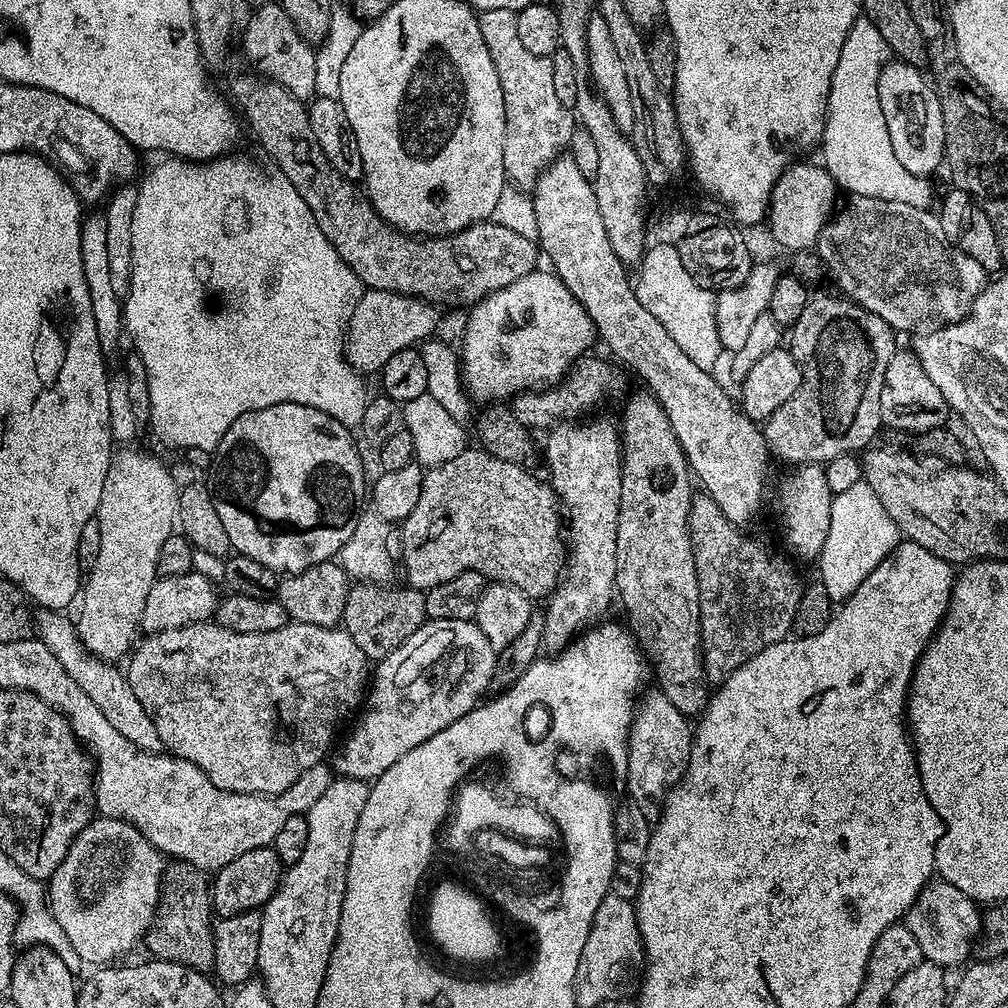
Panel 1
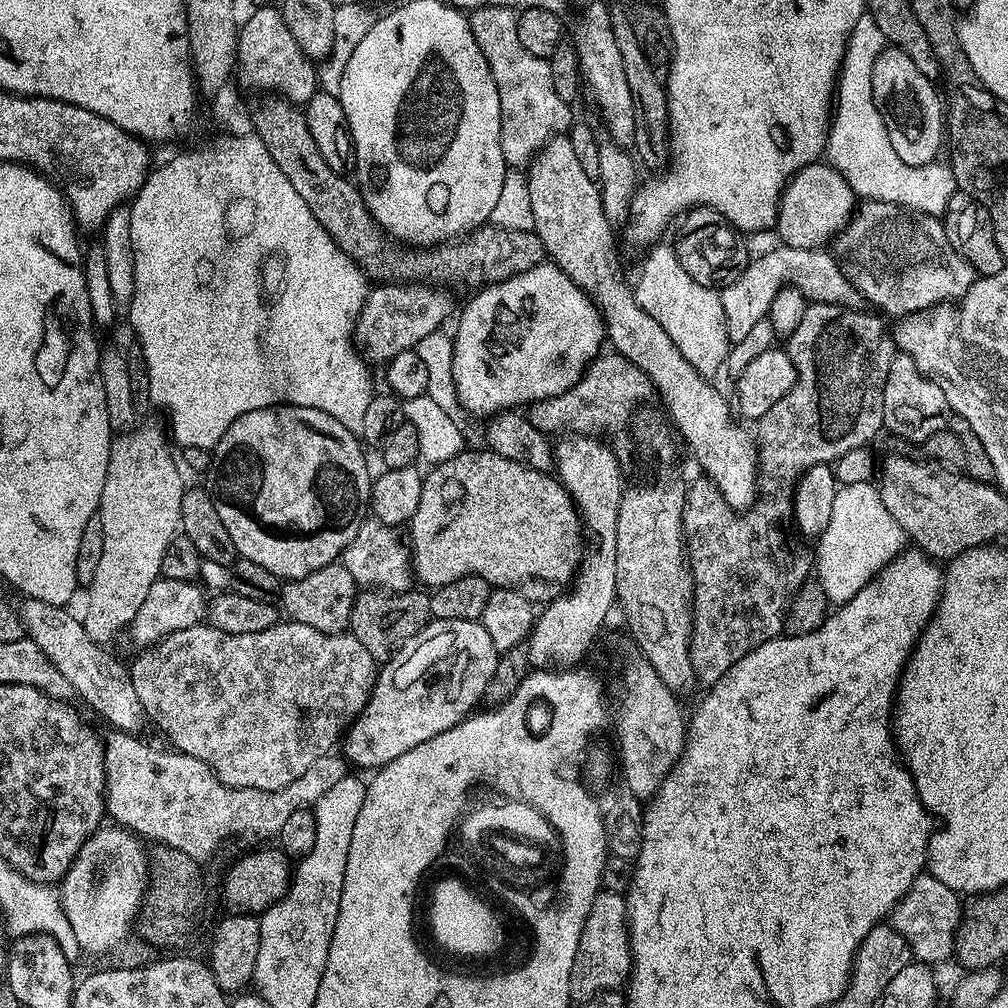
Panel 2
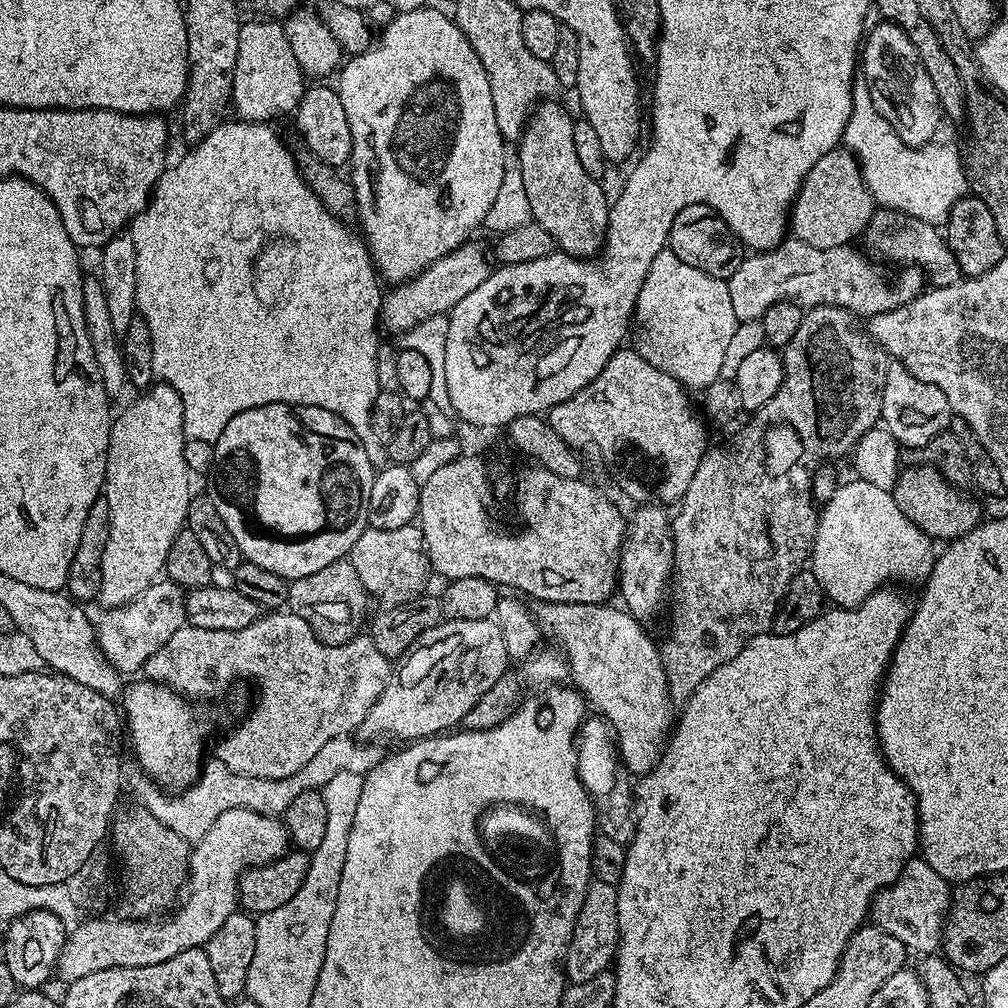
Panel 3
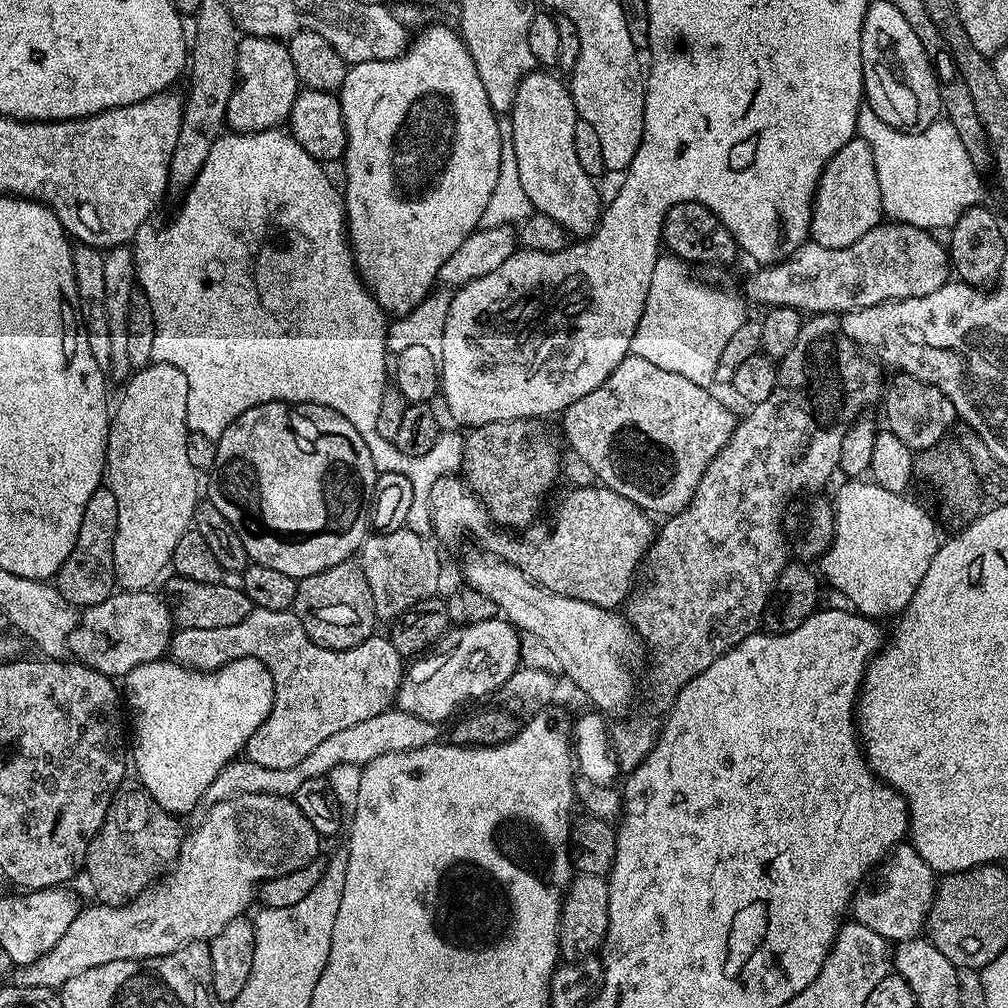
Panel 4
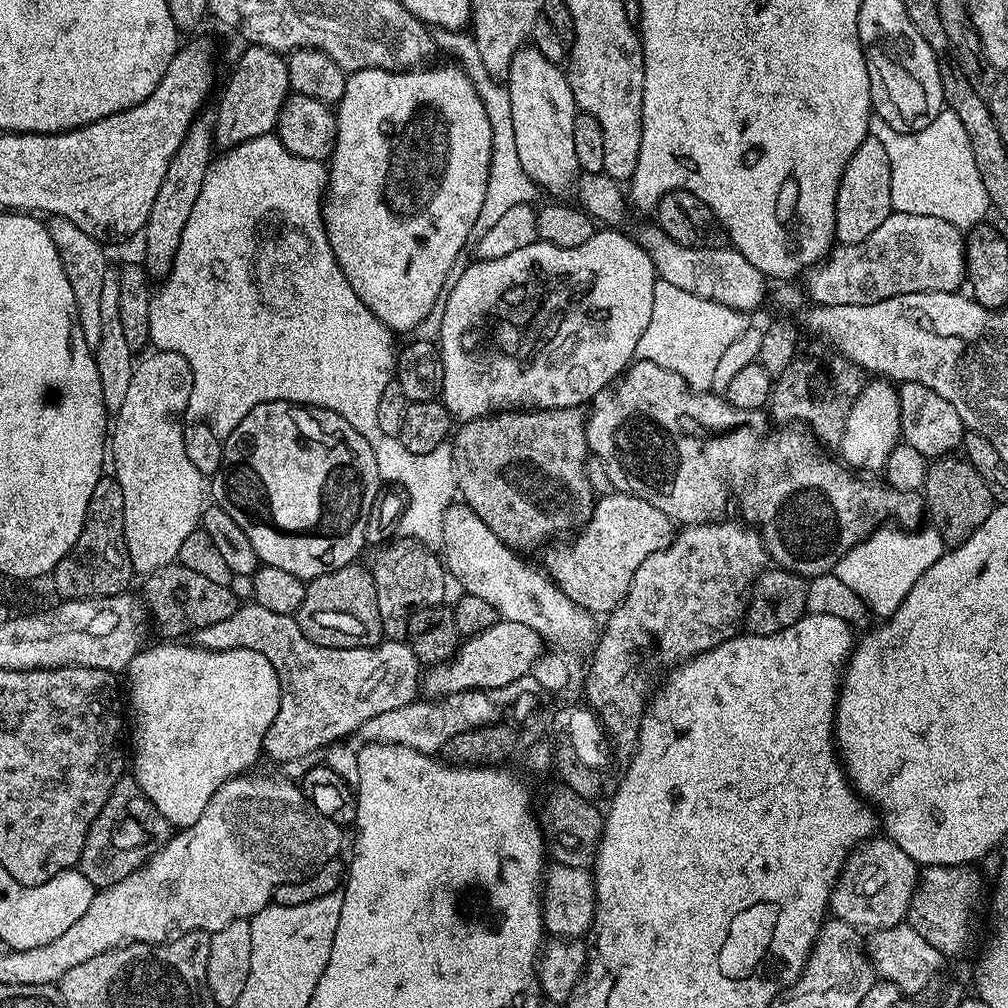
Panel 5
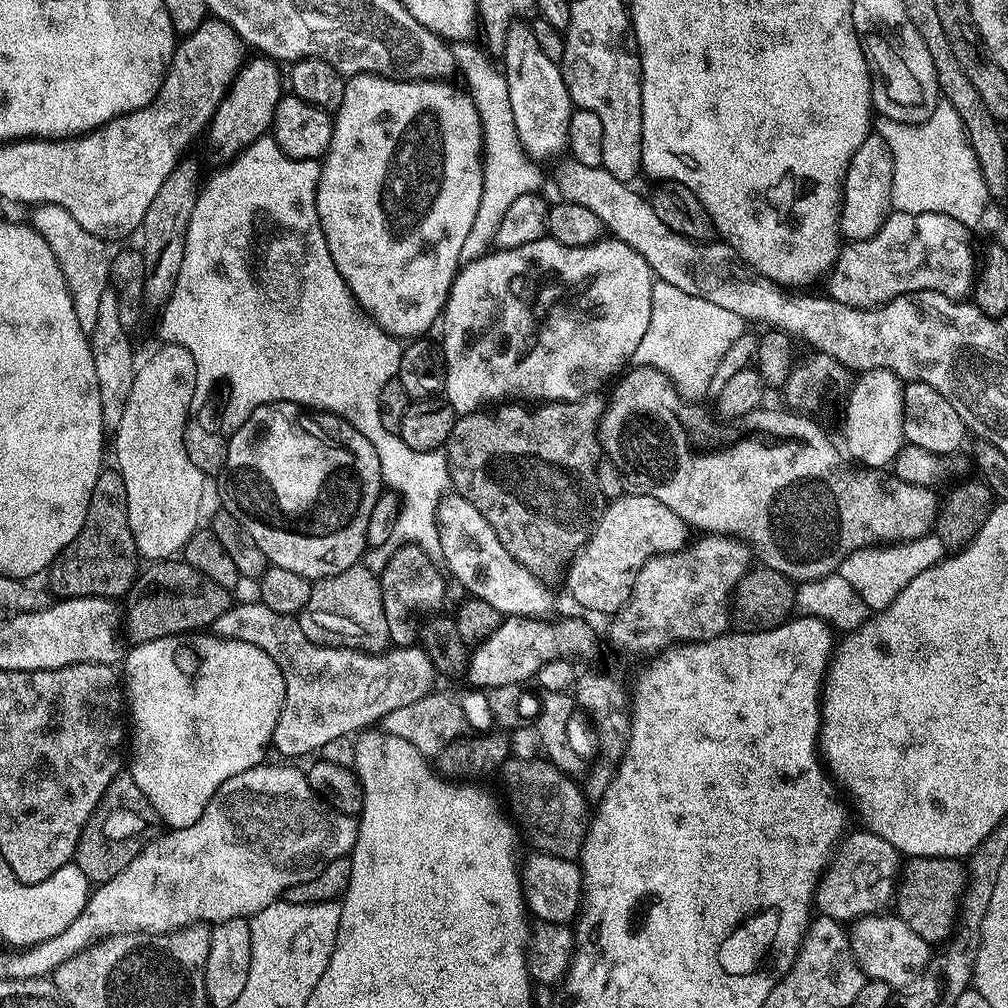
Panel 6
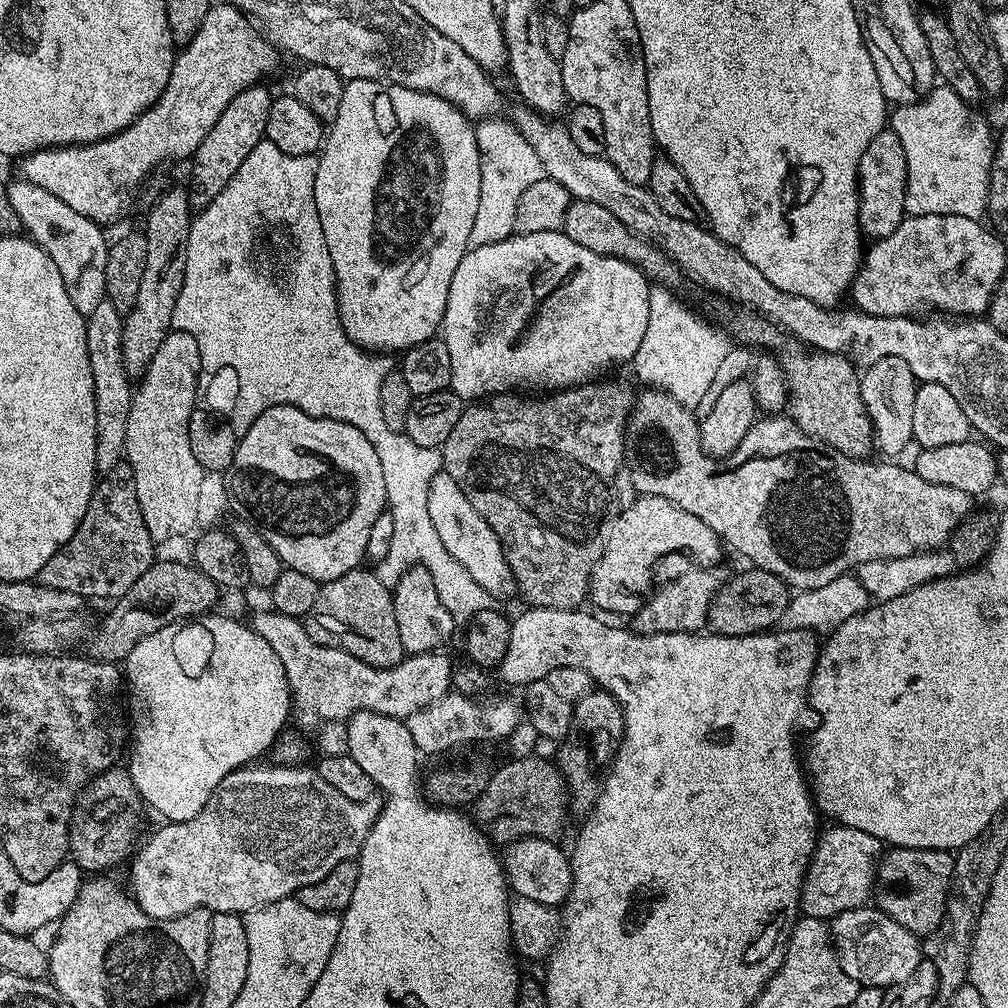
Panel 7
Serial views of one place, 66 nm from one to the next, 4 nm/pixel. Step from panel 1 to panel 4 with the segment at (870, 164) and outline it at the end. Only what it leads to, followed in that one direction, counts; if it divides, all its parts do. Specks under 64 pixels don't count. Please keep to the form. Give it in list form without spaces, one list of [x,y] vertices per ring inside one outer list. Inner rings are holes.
[[[861,107],[856,130],[859,139],[872,147],[874,166],[878,170],[878,186],[882,190],[883,215],[897,224],[910,224],[915,228],[951,229],[962,218],[967,208],[981,203],[980,188],[964,184],[966,157],[962,138],[951,126],[940,132],[940,144],[932,144],[928,132],[902,132],[891,128],[870,107]]]

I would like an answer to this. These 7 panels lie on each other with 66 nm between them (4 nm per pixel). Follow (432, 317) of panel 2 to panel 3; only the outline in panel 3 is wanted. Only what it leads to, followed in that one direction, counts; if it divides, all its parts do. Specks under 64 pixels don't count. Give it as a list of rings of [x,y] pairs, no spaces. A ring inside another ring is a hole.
[[[469,242],[458,246],[450,254],[438,258],[429,268],[425,268],[413,280],[406,280],[395,285],[392,293],[385,295],[380,301],[380,322],[393,334],[401,334],[432,315],[442,315],[451,312],[470,290],[482,286],[486,278],[493,272],[493,265],[488,265],[488,256],[484,248],[477,242]]]

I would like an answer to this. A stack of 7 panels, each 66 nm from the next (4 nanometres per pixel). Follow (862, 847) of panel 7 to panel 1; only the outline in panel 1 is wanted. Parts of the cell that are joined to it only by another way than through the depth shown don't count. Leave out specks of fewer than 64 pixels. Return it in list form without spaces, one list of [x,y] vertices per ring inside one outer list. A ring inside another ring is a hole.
[[[936,878],[918,894],[910,910],[904,913],[902,922],[910,934],[914,934],[914,942],[918,942],[923,959],[937,964],[939,968],[951,970],[955,964],[963,965],[969,959],[968,951],[971,948],[973,951],[974,938],[979,937],[982,912],[976,908],[979,908],[977,901],[958,890],[958,886],[950,886],[950,882]]]

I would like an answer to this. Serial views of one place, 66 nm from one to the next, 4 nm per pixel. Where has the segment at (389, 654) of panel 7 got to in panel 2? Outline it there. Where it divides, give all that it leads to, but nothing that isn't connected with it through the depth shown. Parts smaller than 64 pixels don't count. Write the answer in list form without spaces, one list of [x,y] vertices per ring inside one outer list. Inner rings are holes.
[[[337,562],[322,566],[322,570],[314,570],[297,580],[287,581],[280,589],[278,604],[289,621],[305,624],[319,632],[340,634],[349,627],[357,595],[356,579],[342,562]]]

